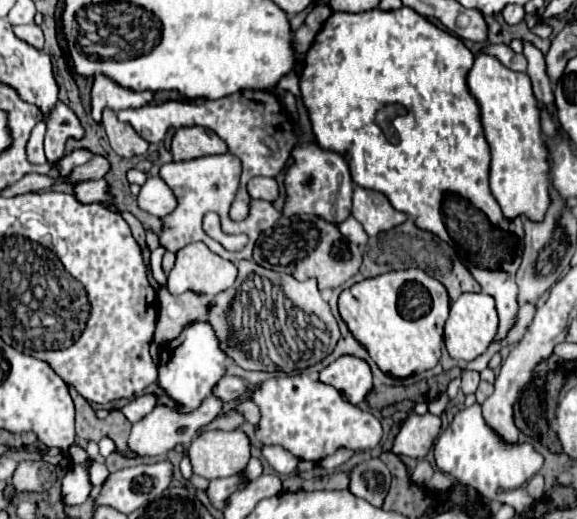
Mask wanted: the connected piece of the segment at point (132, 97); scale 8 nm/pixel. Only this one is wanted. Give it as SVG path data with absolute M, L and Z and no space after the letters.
M97 74L91 90L91 114L99 122L103 108L123 110L123 108L141 108L143 104L151 102L153 92L135 92L111 82L111 78Z

